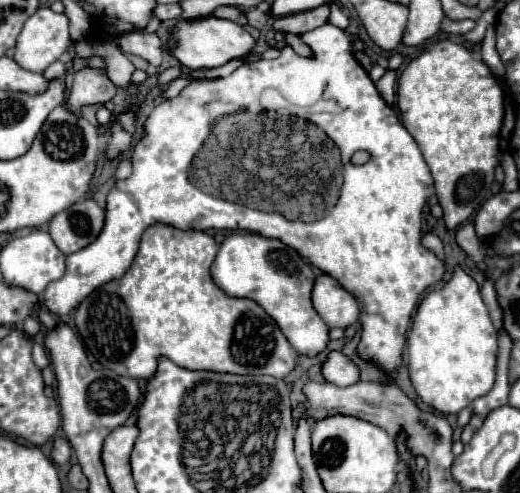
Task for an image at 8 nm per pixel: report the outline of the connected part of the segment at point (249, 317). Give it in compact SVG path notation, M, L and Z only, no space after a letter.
M164 224L150 226L130 270L120 278L96 288L74 314L76 328L96 360L118 374L134 380L150 380L160 358L172 360L186 370L230 372L242 376L274 376L284 380L296 366L296 352L278 324L252 300L226 296L210 278L210 264L218 252L212 236L198 230L178 230Z

